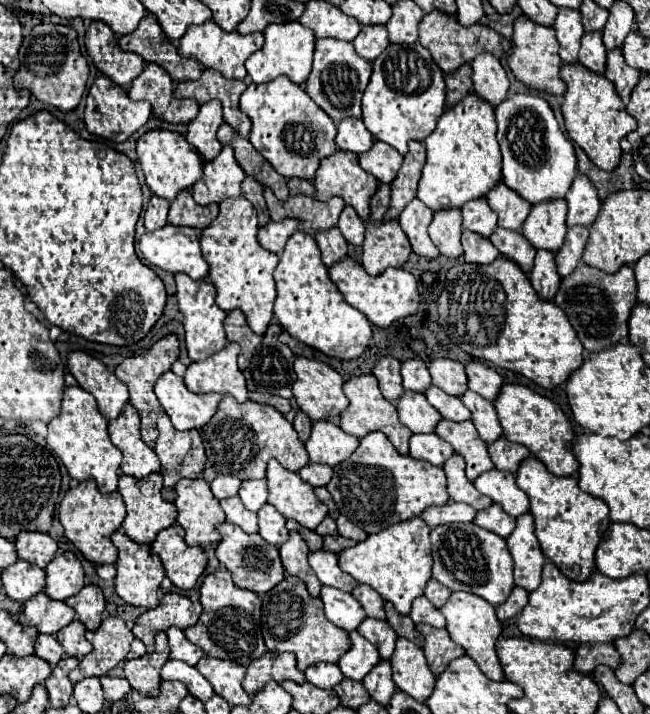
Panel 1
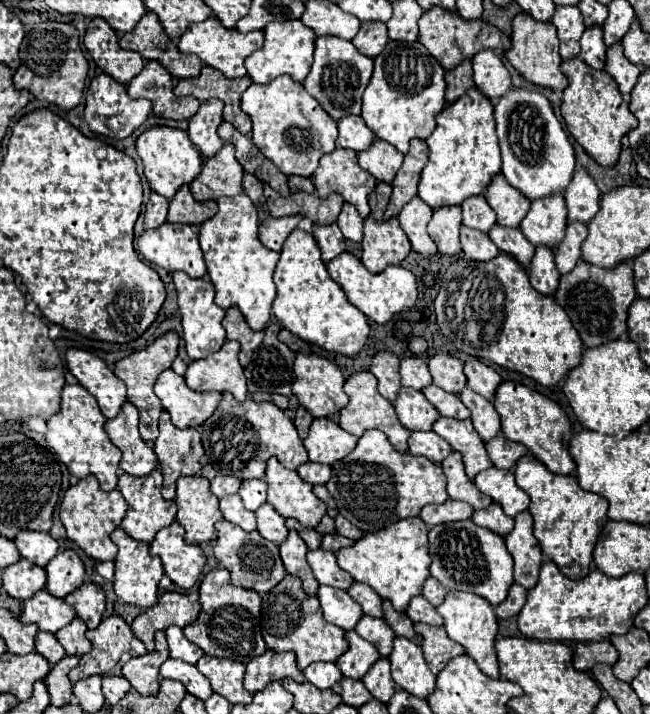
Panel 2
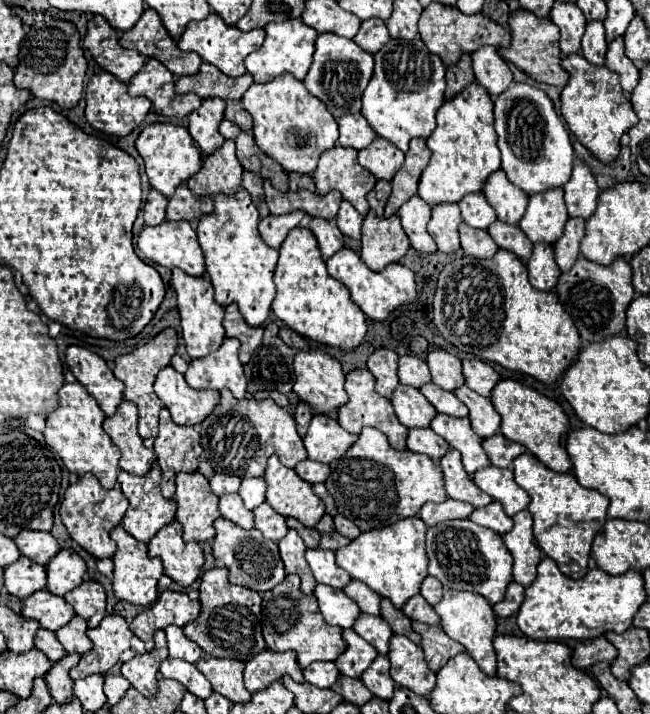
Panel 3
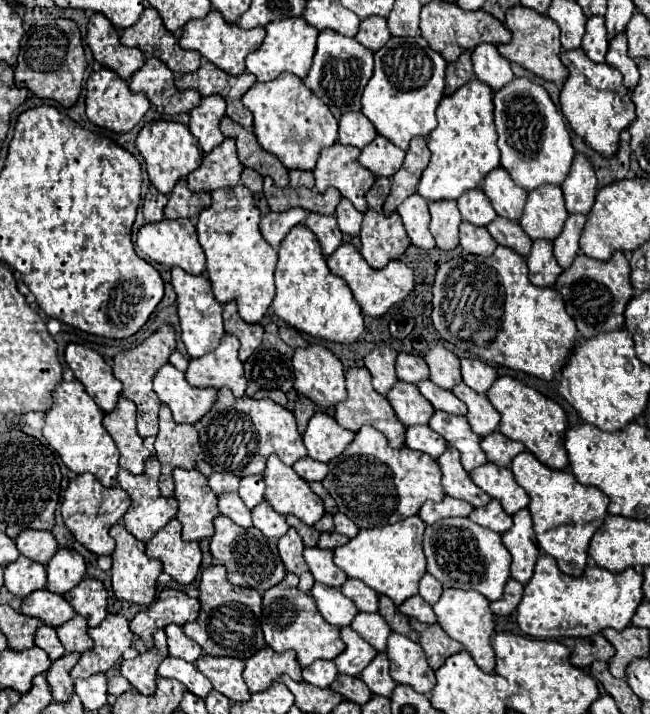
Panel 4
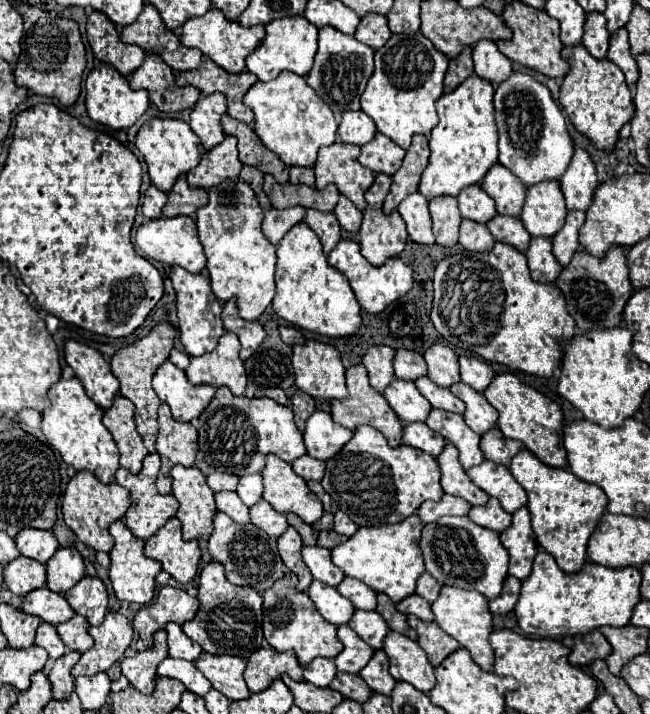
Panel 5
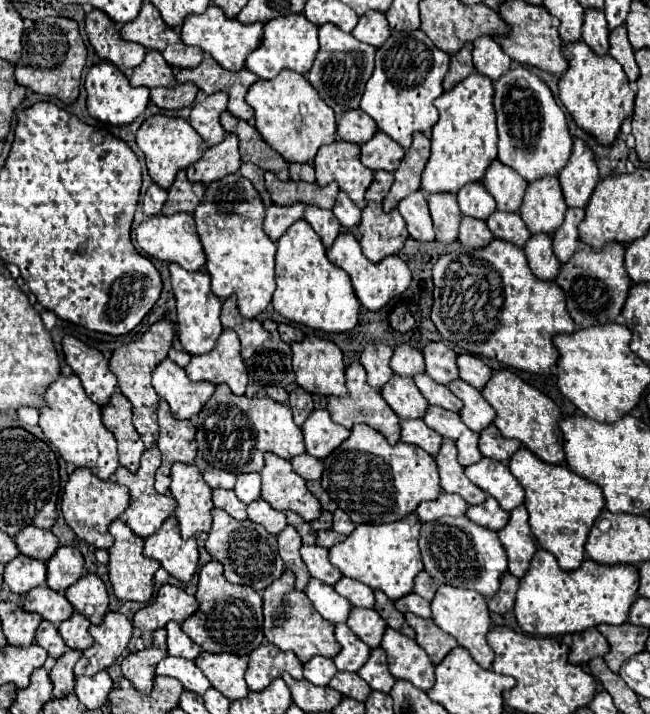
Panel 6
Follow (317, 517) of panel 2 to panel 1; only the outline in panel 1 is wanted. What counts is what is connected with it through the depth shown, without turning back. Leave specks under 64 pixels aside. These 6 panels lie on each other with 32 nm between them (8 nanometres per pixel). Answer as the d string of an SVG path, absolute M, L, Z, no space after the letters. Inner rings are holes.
M278 460L268 462L268 502L286 518L300 522L304 528L314 530L328 508L316 498L310 484L304 484L296 472L286 470Z

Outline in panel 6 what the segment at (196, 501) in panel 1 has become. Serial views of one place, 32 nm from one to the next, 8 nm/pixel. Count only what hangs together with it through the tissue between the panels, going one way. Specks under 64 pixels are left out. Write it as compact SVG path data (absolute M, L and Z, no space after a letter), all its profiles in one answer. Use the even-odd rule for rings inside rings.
M174 464L172 472L170 472L172 484L170 484L170 492L174 496L174 500L178 502L176 506L176 518L180 522L180 534L182 538L192 538L196 532L208 532L212 526L212 516L210 510L214 508L212 498L210 498L210 488L204 484L200 470L194 464Z

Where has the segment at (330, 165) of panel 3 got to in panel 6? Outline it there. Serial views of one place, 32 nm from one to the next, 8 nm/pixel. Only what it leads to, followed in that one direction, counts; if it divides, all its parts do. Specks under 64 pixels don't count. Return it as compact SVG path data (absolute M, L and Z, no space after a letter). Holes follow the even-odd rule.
M336 140L316 154L314 160L316 182L328 184L332 180L338 182L340 190L344 190L358 208L366 206L364 194L374 180L374 172L360 162L360 146Z

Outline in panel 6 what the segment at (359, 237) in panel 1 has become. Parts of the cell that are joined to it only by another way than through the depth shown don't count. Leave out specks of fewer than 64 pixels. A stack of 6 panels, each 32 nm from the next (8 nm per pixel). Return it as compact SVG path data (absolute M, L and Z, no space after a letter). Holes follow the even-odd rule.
M338 192L332 212L344 228L354 228L360 222L360 208L356 208L356 204L352 204L352 200L348 198L346 192Z

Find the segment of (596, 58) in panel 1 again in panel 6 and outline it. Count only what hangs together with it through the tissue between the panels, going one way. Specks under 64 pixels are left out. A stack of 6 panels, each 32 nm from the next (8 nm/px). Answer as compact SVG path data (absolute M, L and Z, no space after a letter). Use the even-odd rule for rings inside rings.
M598 8L584 10L584 26L582 26L582 40L596 52L608 52L608 24L604 12Z

